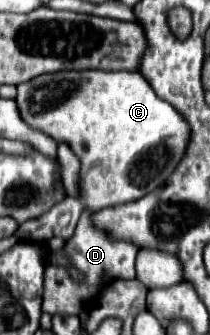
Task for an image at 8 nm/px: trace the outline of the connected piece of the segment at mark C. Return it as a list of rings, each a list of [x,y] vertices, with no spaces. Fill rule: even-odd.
[[[56,71],[34,77],[26,83],[16,85],[16,105],[20,117],[42,133],[48,133],[56,143],[68,143],[68,147],[80,159],[78,173],[78,197],[66,197],[54,207],[50,207],[44,215],[34,221],[24,223],[18,231],[22,239],[44,241],[54,235],[68,241],[74,234],[76,225],[84,209],[104,209],[110,205],[120,205],[128,201],[136,201],[146,193],[160,187],[166,177],[174,171],[178,161],[184,155],[188,145],[190,129],[188,123],[178,111],[162,101],[150,83],[138,71]]]

